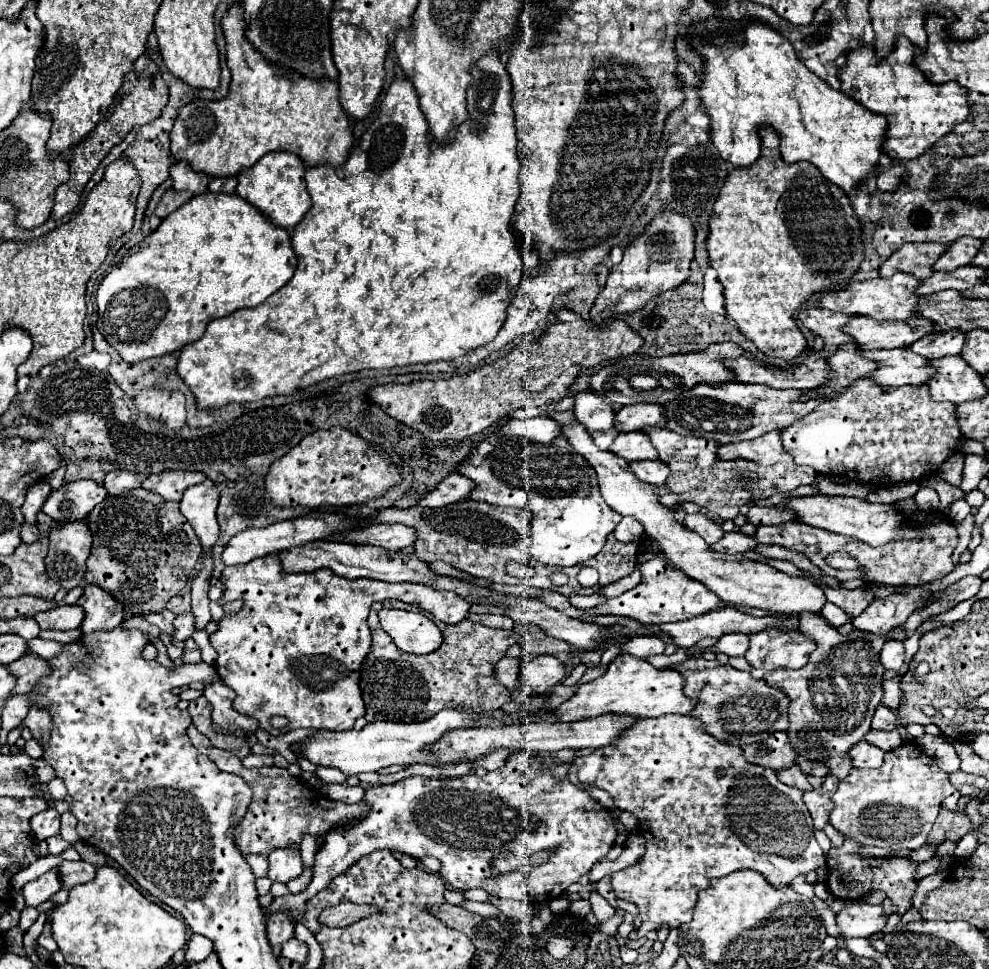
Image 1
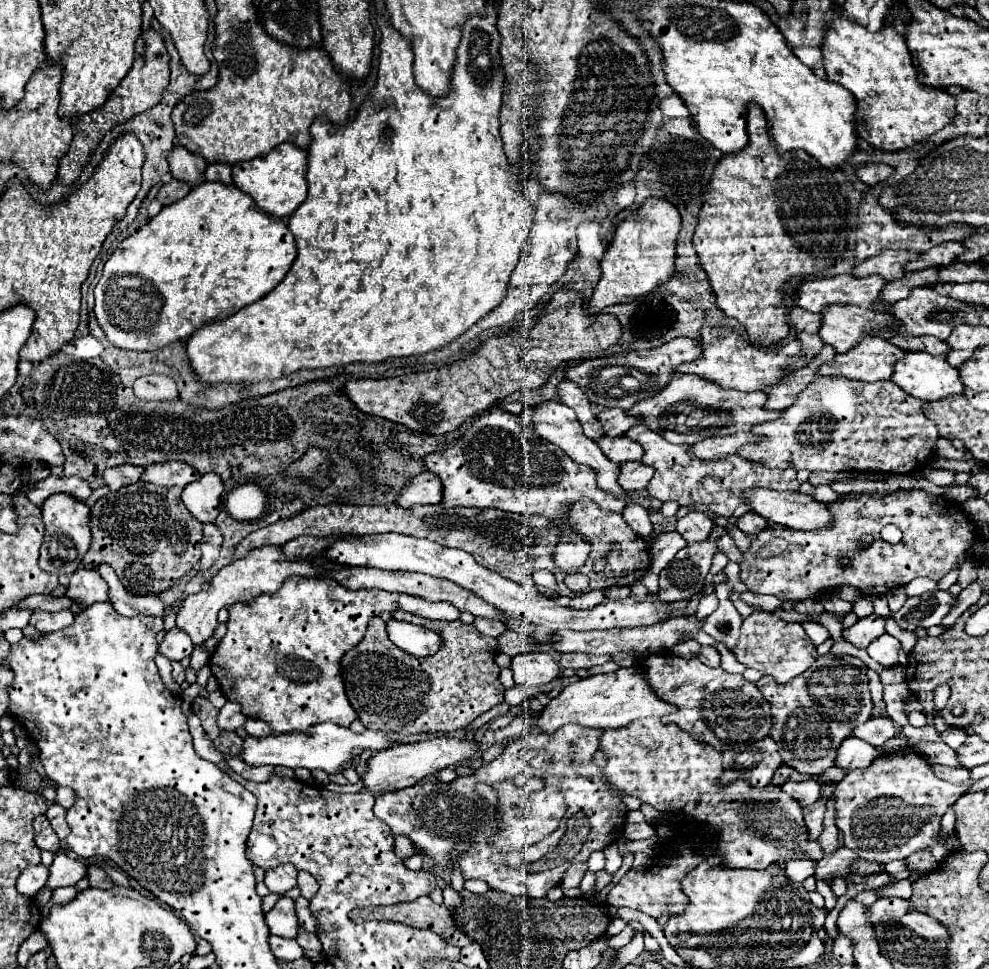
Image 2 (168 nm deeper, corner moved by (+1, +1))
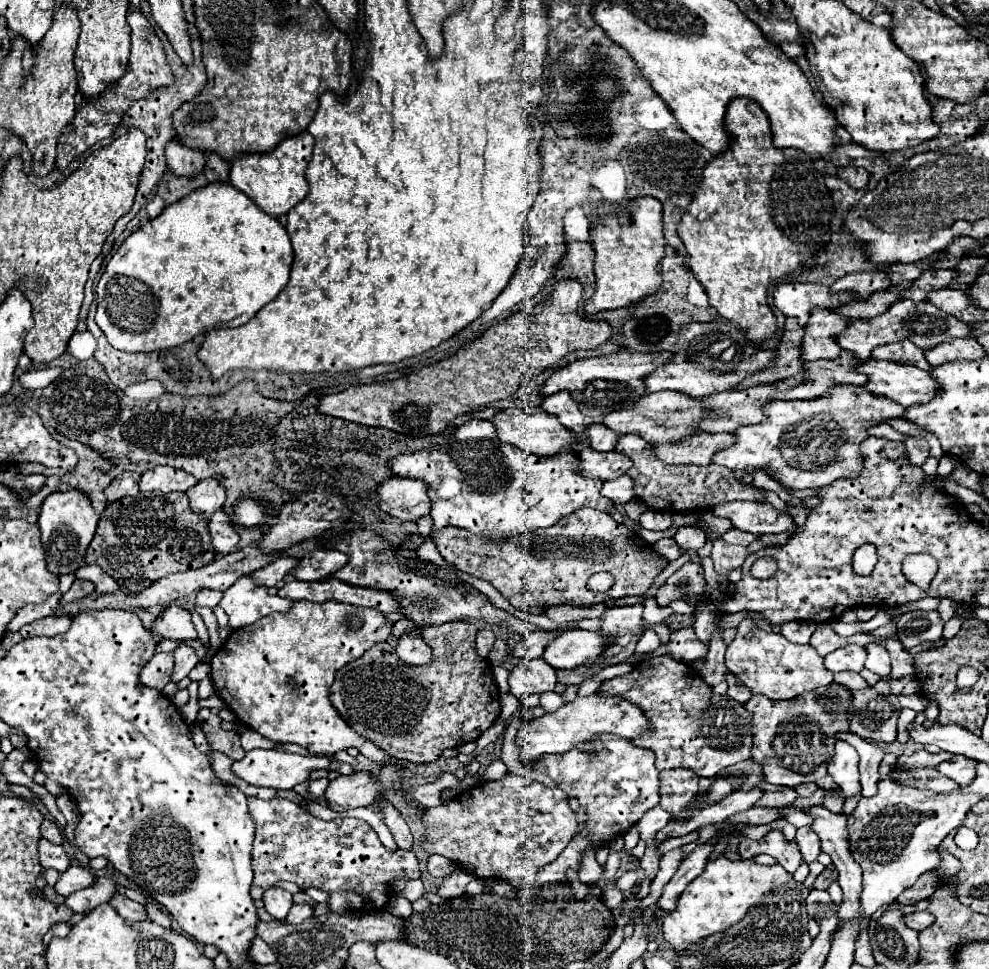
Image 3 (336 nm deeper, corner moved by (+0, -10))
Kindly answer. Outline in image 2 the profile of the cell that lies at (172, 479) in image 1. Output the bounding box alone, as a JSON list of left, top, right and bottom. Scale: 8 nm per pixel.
[142,462,202,486]

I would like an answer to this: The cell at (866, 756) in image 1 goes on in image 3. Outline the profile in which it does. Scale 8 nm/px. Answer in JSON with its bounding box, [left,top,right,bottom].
[827,741,861,799]

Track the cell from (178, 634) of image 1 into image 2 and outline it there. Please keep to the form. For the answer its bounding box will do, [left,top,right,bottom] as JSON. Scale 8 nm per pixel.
[158,630,194,660]

